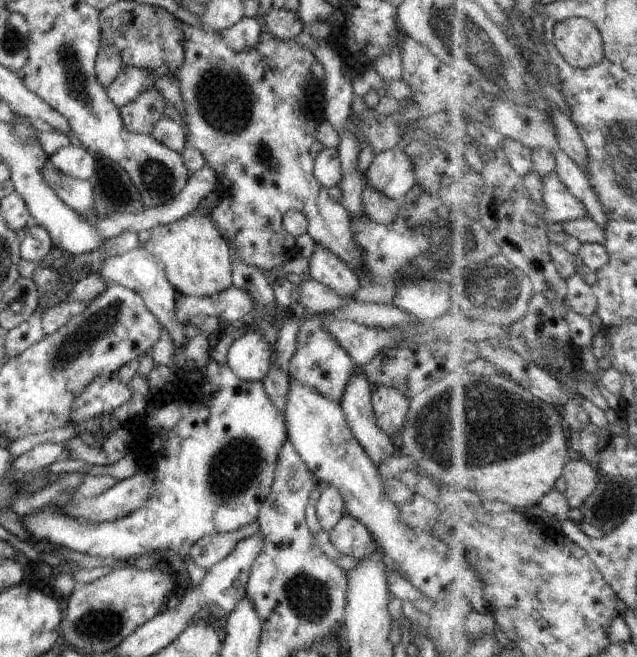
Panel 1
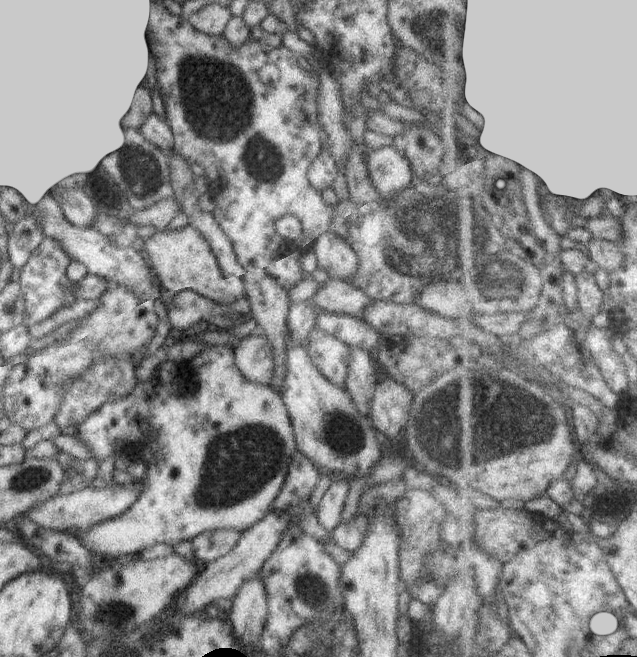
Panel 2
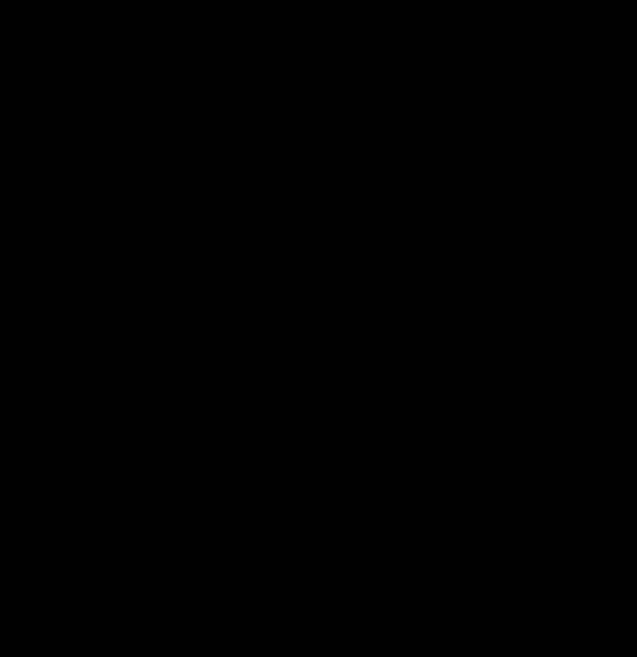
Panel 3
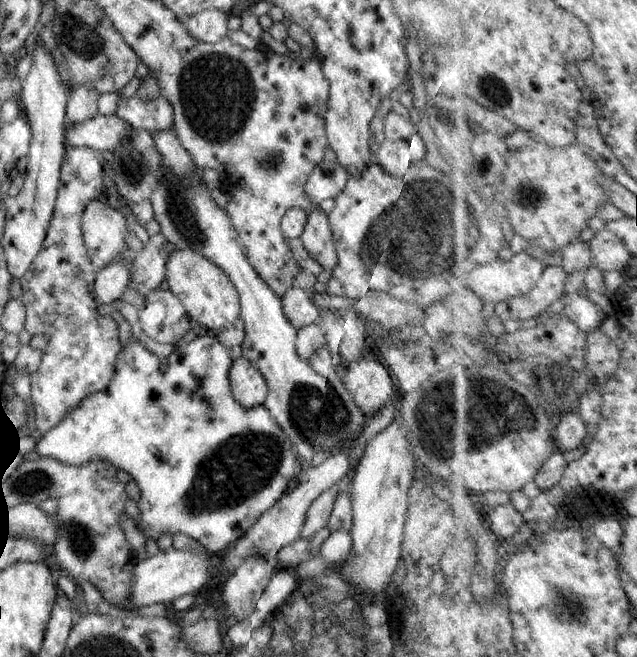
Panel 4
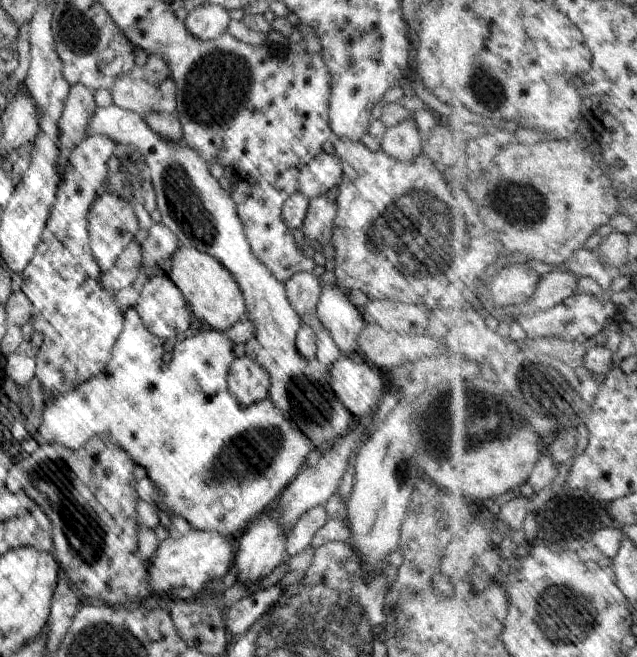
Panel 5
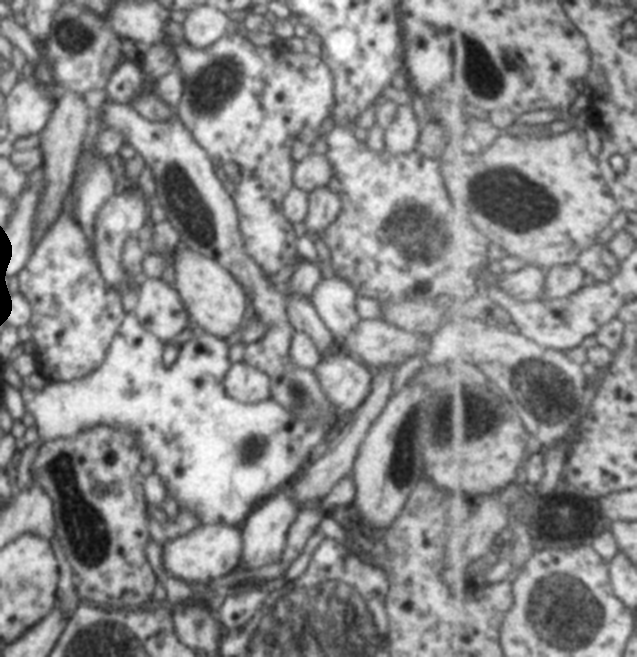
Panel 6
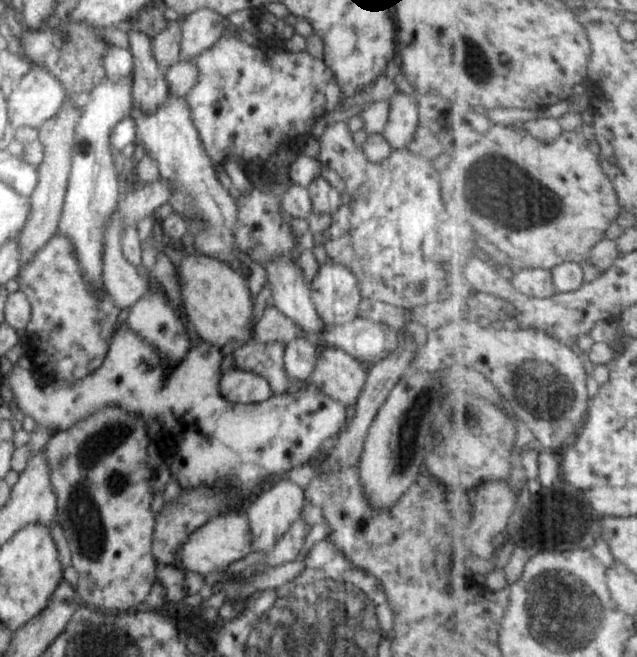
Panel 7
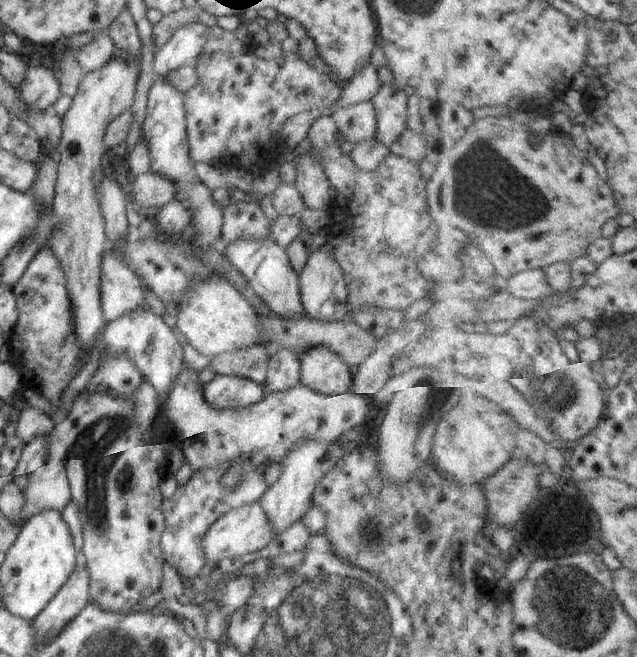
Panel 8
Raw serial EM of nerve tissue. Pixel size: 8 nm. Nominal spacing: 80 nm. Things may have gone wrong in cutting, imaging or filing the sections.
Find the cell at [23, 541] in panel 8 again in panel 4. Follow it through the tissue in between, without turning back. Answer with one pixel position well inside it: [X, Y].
[15, 607]

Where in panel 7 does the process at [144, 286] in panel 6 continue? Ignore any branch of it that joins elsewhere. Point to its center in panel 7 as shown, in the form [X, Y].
[152, 316]

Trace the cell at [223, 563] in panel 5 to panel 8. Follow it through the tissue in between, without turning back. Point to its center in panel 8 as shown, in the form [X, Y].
[246, 529]

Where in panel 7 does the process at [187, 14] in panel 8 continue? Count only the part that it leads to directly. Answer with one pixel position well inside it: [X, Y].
[165, 48]

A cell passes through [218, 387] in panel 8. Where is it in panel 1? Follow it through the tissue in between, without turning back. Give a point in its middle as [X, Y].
[250, 356]

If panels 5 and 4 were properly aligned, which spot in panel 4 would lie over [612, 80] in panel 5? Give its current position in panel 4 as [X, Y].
[615, 73]

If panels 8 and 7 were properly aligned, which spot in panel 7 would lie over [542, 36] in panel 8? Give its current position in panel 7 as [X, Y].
[552, 33]

